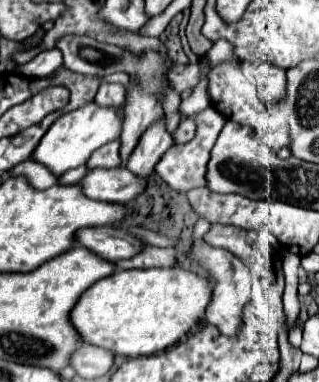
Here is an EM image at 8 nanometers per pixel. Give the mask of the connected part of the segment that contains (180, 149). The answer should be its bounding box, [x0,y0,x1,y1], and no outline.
[156,107,226,193]

